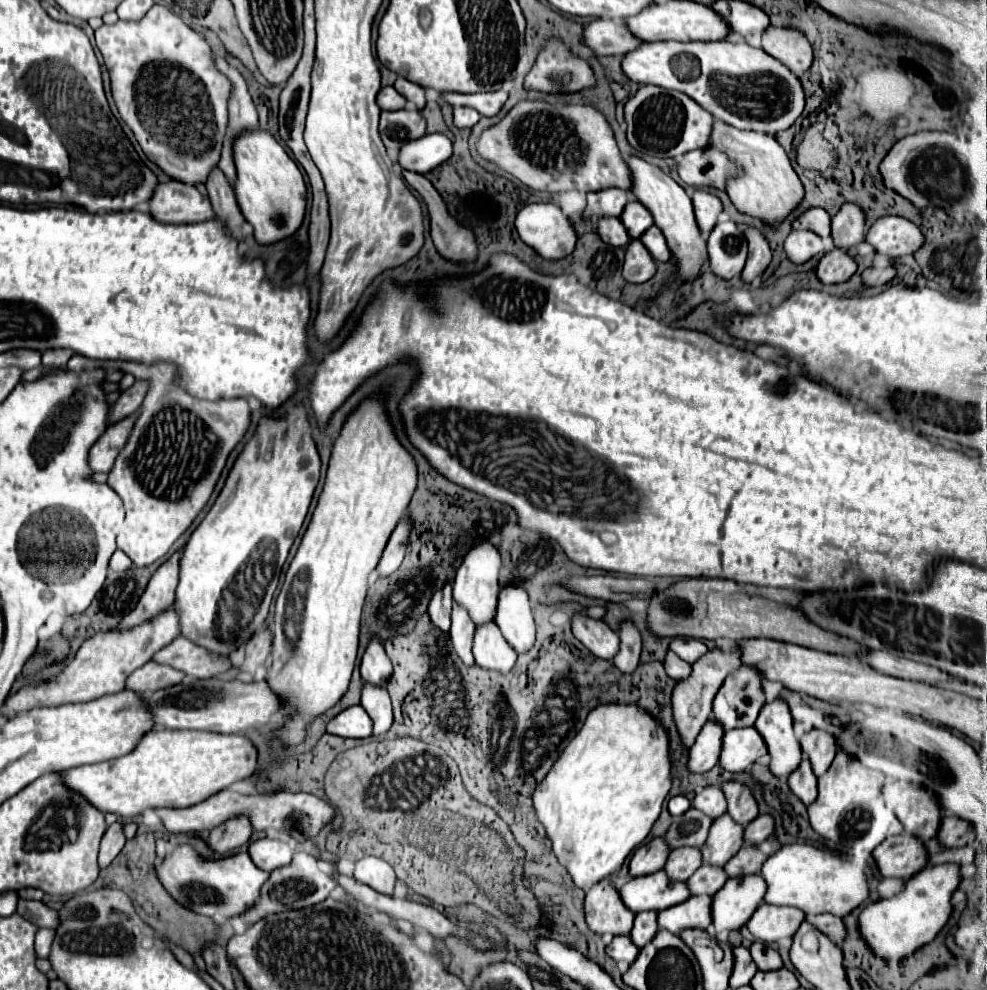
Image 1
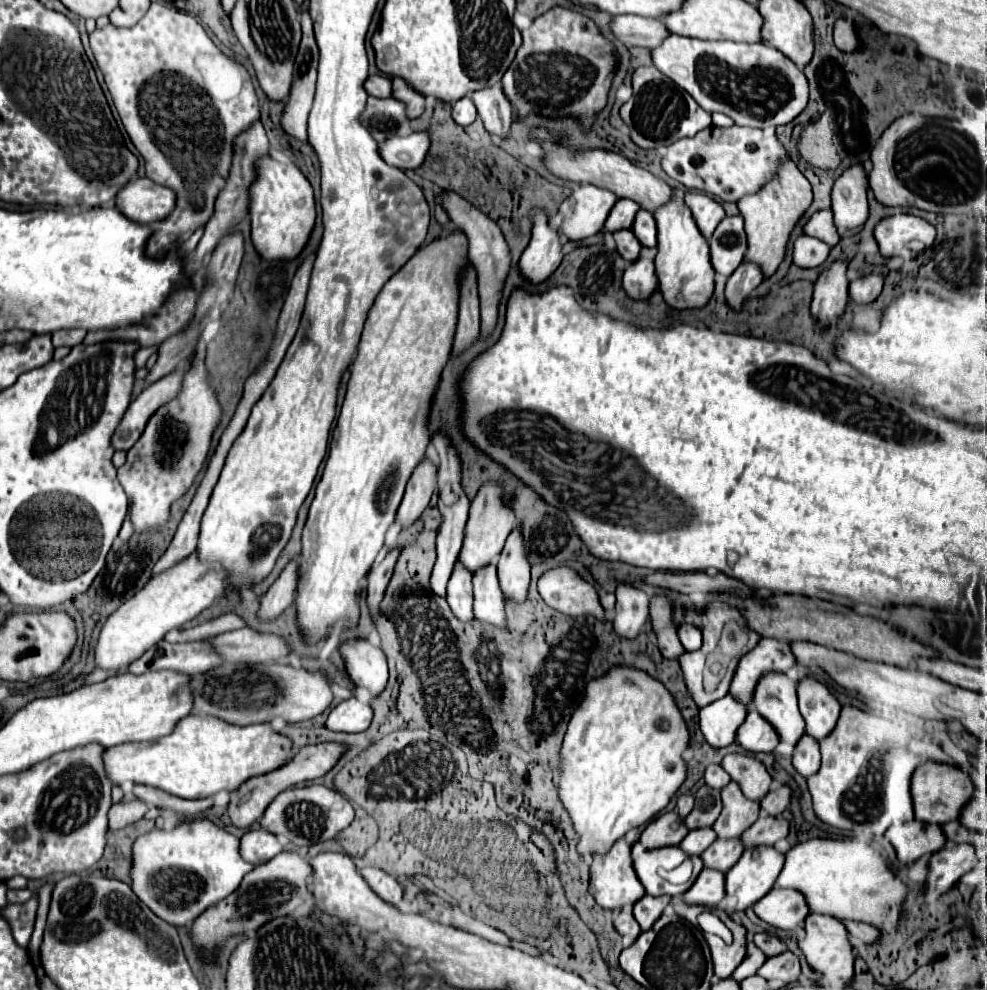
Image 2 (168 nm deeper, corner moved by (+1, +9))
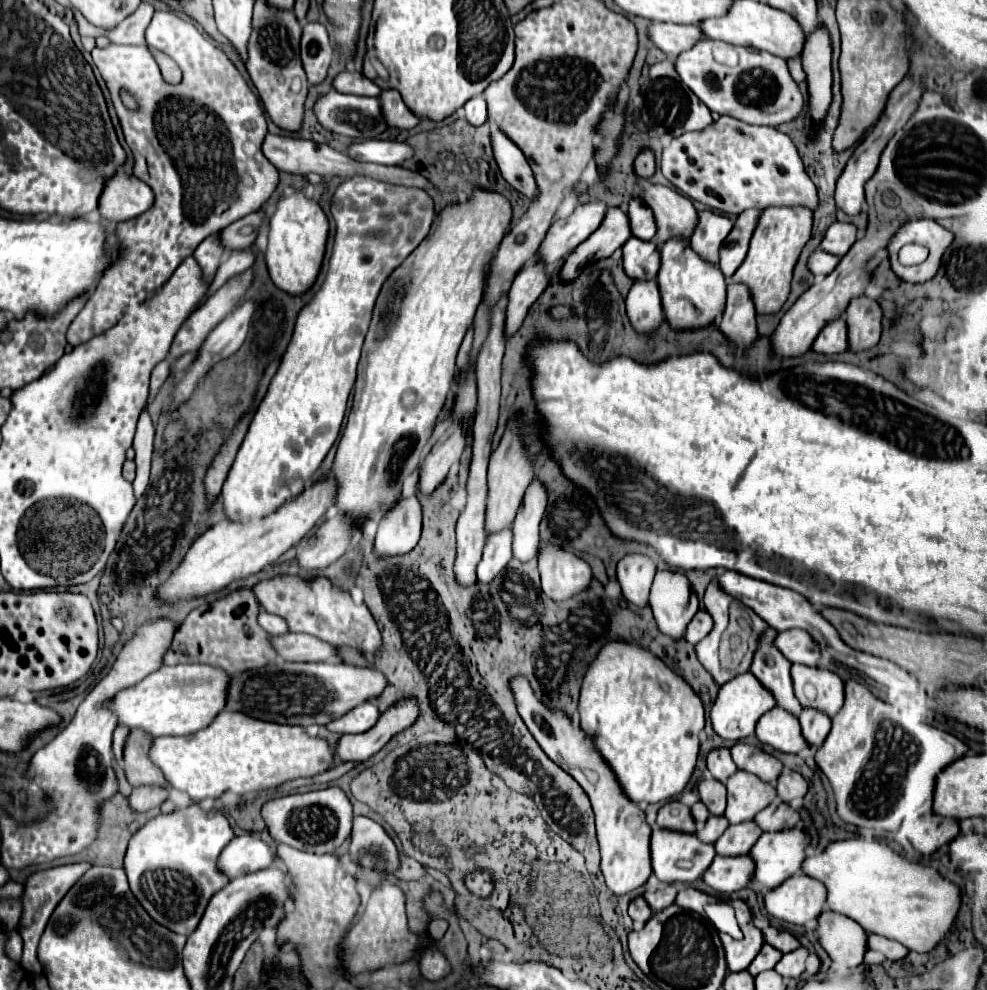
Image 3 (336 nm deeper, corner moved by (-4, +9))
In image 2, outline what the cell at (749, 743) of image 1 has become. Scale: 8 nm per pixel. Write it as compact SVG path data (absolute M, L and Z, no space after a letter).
M749 710L743 726L737 730L737 742L749 752L773 752L779 744L779 734L757 710Z

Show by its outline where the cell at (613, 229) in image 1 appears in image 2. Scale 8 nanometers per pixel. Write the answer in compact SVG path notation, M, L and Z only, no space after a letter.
M619 230L613 234L615 236L615 242L617 242L617 252L621 254L623 260L627 260L629 264L635 262L641 254L641 244L639 240L635 238L635 234L631 230Z

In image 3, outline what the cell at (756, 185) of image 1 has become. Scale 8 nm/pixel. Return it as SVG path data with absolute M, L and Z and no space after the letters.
M770 206L762 210L760 224L756 226L750 240L746 262L732 276L734 282L744 282L750 286L758 314L778 312L786 302L794 264L804 244L810 240L812 216L814 212L808 210L808 206Z

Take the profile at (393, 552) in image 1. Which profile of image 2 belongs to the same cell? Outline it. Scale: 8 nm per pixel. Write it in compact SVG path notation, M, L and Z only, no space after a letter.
M423 458L423 462L413 470L413 474L407 482L403 502L401 502L399 512L397 512L399 522L401 522L403 528L413 524L421 516L425 506L429 504L429 498L435 490L437 470L439 470L439 464L429 460L429 458Z

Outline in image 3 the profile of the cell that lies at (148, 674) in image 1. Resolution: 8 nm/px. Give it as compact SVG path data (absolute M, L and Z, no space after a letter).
M236 590L212 604L202 604L188 614L184 624L176 630L170 648L164 654L164 666L174 664L208 664L236 674L250 668L266 666L276 658L268 642L268 632L264 632L258 622L258 598L252 590Z

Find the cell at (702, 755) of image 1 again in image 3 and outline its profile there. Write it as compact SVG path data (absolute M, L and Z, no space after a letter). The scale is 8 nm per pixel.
M752 672L740 674L736 678L732 678L728 684L724 684L718 692L718 698L710 710L710 720L712 720L712 728L714 732L724 738L724 740L732 740L738 742L742 738L748 738L754 734L754 726L758 722L758 718L768 712L770 708L776 706L776 700L772 698L772 694L768 690L764 690L764 686L760 686L760 682L756 682Z

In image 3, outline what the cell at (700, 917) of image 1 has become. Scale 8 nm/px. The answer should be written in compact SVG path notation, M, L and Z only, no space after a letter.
M716 856L712 866L704 872L704 884L716 894L728 896L748 886L752 876L752 860L748 856L722 858Z

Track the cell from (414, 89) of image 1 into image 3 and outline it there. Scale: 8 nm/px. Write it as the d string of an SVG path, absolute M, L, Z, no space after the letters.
M386 90L380 94L380 104L382 104L382 114L390 126L396 128L414 128L420 122L420 116L416 116L402 100L398 90Z

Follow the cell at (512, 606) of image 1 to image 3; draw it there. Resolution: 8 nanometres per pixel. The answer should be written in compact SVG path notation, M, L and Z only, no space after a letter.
M532 482L524 494L520 512L516 514L514 526L512 526L512 552L514 558L520 562L528 562L536 558L538 554L538 524L542 520L542 514L546 510L546 490L540 486L540 482Z

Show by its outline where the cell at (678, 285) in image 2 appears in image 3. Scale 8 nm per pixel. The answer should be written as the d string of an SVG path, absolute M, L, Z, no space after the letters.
M684 236L668 238L660 246L660 270L658 270L658 288L662 294L664 316L670 326L678 330L684 328L700 328L718 318L726 302L726 282L720 268L704 260L696 250L692 250L690 242Z

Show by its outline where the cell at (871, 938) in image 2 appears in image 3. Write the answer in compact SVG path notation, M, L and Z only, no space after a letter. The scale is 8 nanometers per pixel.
M868 934L868 948L882 952L888 960L902 960L908 954L908 950L900 942L878 934Z

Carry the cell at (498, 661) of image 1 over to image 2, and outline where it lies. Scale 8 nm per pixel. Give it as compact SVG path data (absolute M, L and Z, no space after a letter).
M495 562L479 568L473 574L473 598L475 598L475 618L485 620L493 626L505 626L503 596L497 580Z

